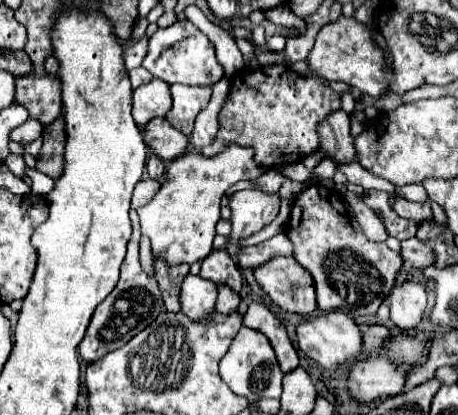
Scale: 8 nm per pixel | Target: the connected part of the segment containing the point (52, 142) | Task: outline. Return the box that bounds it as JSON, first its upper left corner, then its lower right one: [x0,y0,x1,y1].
[37,116,65,180]

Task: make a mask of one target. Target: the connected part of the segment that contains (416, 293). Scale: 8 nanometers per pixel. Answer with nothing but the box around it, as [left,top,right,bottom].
[389,282,427,332]

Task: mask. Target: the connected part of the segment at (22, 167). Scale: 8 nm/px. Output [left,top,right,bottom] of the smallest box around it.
[5,154,27,178]

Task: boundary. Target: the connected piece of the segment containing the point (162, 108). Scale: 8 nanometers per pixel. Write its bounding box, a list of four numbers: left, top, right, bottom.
[133,78,171,126]

